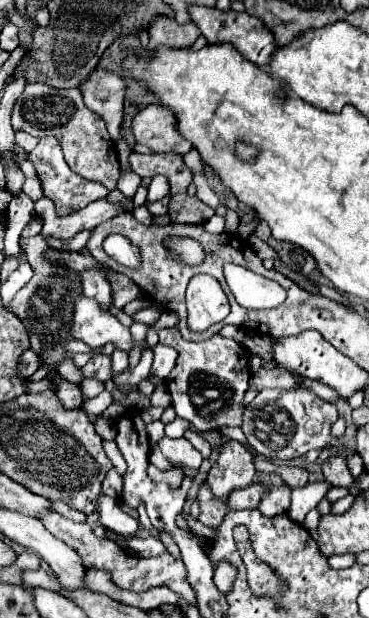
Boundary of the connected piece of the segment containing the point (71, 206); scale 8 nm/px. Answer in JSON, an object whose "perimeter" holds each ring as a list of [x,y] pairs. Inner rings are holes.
{"perimeter":[[[43,137],[43,139],[39,139],[39,145],[29,153],[27,159],[33,163],[33,167],[37,171],[37,177],[39,177],[41,187],[43,187],[43,195],[55,203],[55,213],[59,217],[71,215],[77,209],[89,205],[91,201],[97,201],[97,199],[107,197],[107,193],[109,193],[107,187],[103,187],[101,183],[81,179],[79,175],[75,175],[67,167],[67,163],[63,159],[63,153],[61,153],[61,147],[59,147],[59,141],[55,137]]]}

